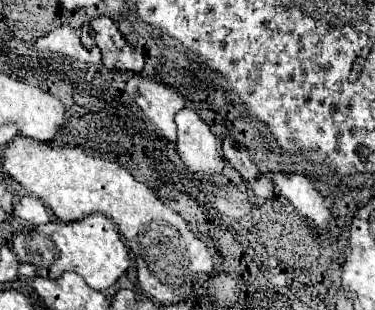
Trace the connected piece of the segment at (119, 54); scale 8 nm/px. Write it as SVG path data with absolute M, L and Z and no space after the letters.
M101 16L83 26L81 44L85 48L97 46L103 54L103 64L109 70L133 74L139 74L143 70L143 54L125 42L113 20L107 16Z

